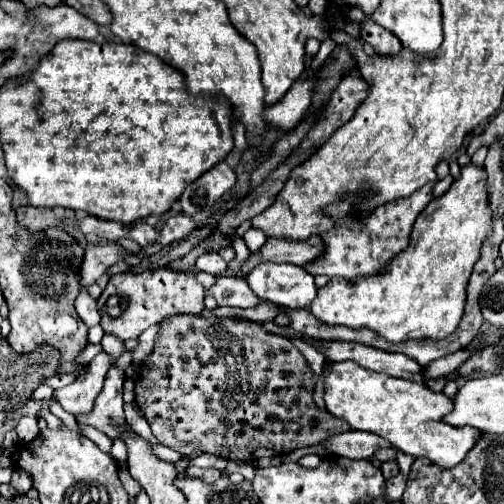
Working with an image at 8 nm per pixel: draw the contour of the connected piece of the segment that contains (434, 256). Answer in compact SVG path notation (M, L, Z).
M467 163L445 195L435 197L417 217L411 243L403 253L375 277L363 277L355 283L329 279L329 283L317 291L311 313L327 325L373 329L391 343L407 339L445 339L455 331L463 315L465 287L473 265L481 257L481 247L491 235L491 219L487 173L483 167Z

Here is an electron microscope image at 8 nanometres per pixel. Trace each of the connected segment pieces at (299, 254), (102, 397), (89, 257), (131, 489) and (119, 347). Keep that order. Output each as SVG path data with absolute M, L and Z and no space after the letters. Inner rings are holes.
M311 235L307 241L293 241L293 239L277 239L267 237L267 243L257 251L251 253L249 259L241 265L239 273L233 273L233 269L225 269L219 275L223 277L245 277L253 267L261 263L291 263L291 265L307 265L313 259L317 259L323 253L323 239L319 235Z
M113 365L105 377L105 385L103 385L101 393L97 395L91 413L75 417L77 423L91 425L91 427L103 431L113 441L121 439L119 427L127 425L125 415L123 415L123 381L125 381L123 371L119 371Z
M107 243L107 245L87 245L83 263L81 263L81 287L89 287L95 283L113 263L119 261L119 253L123 249L117 243Z
M121 467L119 477L121 477L121 483L123 483L123 487L125 487L127 495L129 495L129 497L137 497L137 495L139 495L139 491L141 491L141 485L139 485L131 475L129 475L129 471L125 471L125 469Z
M105 333L101 345L103 345L103 351L107 351L113 359L117 359L123 353L123 341L115 339L115 335L111 335L111 333Z

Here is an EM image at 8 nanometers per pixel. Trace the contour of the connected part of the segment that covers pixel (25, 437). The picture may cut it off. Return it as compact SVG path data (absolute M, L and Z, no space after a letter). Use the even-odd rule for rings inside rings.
M25 415L25 417L21 417L21 421L19 421L19 425L17 425L17 435L19 435L19 441L23 441L23 443L29 443L29 441L33 441L37 435L39 435L39 427L37 427L37 419L35 417L31 417L31 415Z

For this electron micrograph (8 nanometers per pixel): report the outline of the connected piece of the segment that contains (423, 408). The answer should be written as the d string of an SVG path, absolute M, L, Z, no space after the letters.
M327 361L325 365L329 367L329 373L323 379L327 411L345 419L351 429L375 433L413 457L423 455L441 467L455 467L481 435L481 431L475 431L473 427L447 427L441 419L451 411L451 399L443 393L433 393L427 385L369 371L355 361Z

